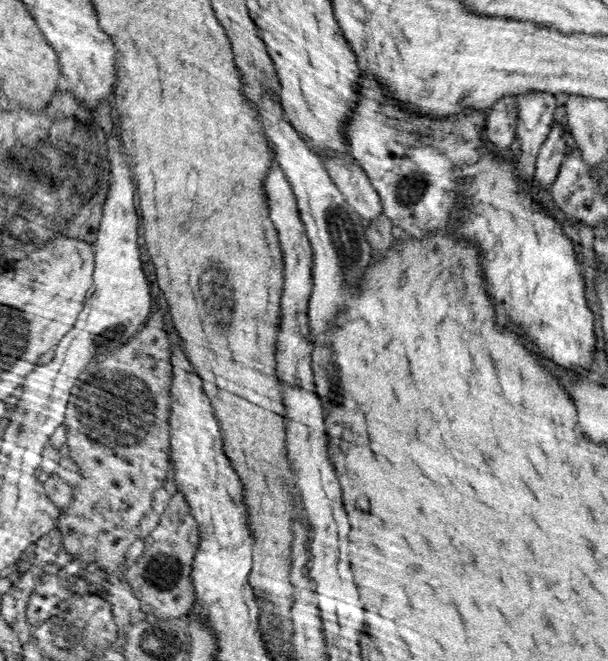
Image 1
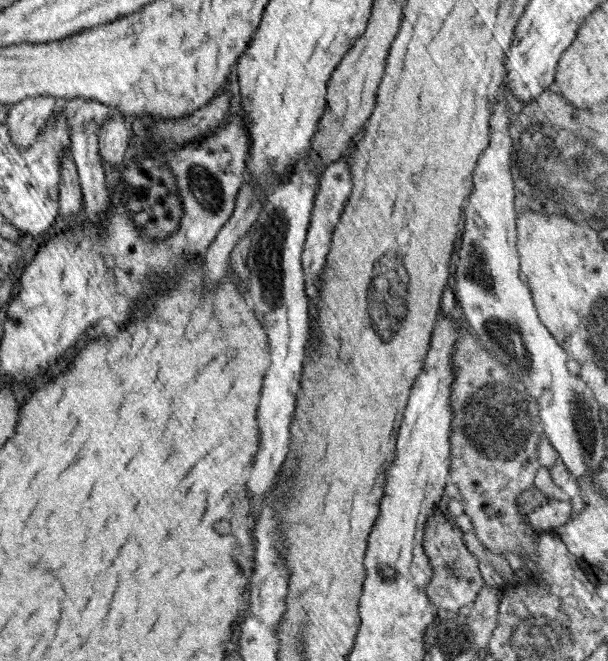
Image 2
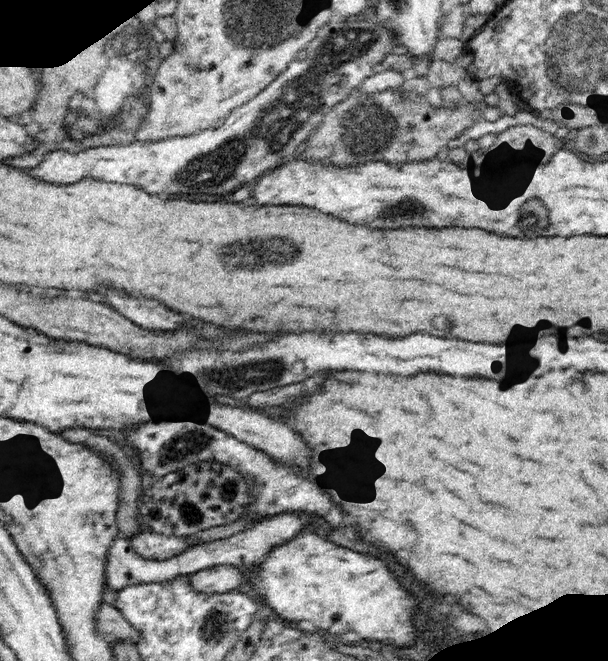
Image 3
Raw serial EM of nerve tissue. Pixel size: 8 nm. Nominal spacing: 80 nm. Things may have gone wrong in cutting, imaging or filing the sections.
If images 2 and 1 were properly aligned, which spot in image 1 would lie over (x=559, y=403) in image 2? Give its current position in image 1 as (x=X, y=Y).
(x=53, y=387)

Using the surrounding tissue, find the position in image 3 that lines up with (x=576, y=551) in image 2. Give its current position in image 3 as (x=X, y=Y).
(x=484, y=30)

